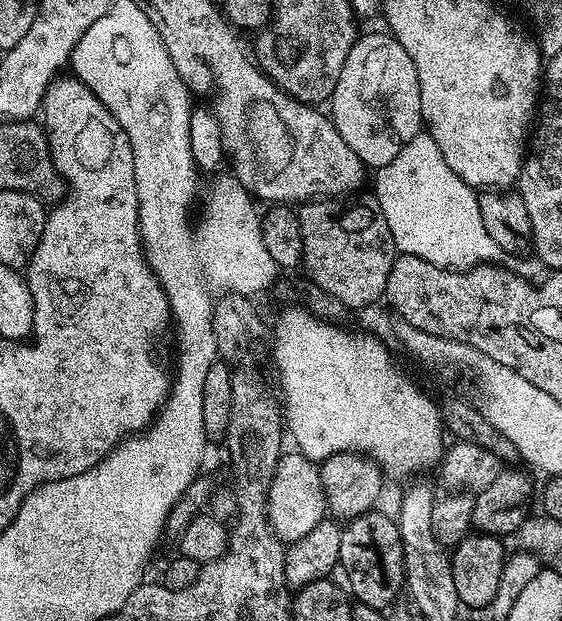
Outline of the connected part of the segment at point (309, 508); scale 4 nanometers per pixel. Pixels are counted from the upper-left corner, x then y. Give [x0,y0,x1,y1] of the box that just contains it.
[266,453,327,544]

